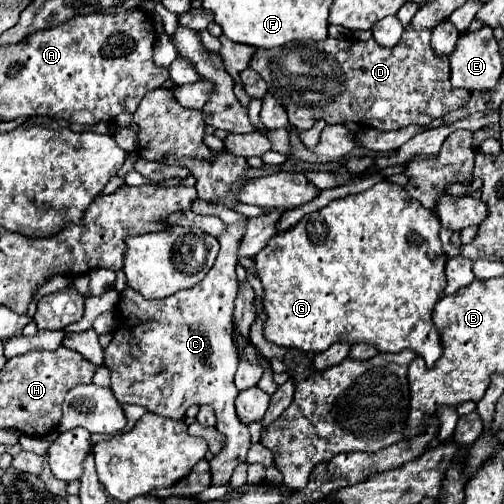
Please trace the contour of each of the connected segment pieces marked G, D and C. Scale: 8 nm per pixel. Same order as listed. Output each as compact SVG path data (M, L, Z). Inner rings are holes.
M387 180L303 216L297 226L273 236L255 256L265 290L265 338L277 346L297 348L303 354L323 352L337 342L365 342L373 344L377 352L409 348L431 366L443 354L441 338L431 322L431 310L445 290L447 254L439 230L441 222L433 210L423 208L399 184Z
M411 26L405 28L403 38L401 38L401 42L399 42L395 48L381 48L373 38L367 40L367 42L363 42L363 40L359 40L359 38L353 38L353 40L347 42L345 38L337 40L337 38L327 36L325 40L317 40L317 42L315 42L315 40L289 42L289 44L285 44L285 46L281 46L281 48L271 48L271 50L267 50L267 48L257 48L257 52L253 54L249 66L251 66L253 70L257 70L257 74L267 82L269 92L285 106L285 110L287 110L287 114L289 114L289 122L291 122L293 126L297 126L299 130L309 130L309 128L313 126L313 120L319 120L319 118L327 120L327 124L343 124L345 120L353 120L353 122L357 122L359 126L369 126L369 128L377 128L377 130L399 130L399 128L405 128L405 126L411 126L411 124L421 124L421 126L425 126L425 124L429 124L433 118L441 118L441 116L445 116L447 112L465 106L467 100L469 100L469 96L471 96L469 90L459 90L459 88L453 88L453 86L451 86L451 80L449 80L449 58L445 58L445 56L435 56L433 50L431 50L429 38L431 38L431 32L415 32Z
M237 222L227 226L223 236L219 238L221 250L219 256L213 264L213 268L207 272L207 276L193 288L175 292L173 296L165 300L145 300L131 288L125 288L121 292L119 304L117 304L117 316L119 316L119 326L113 332L111 344L105 348L105 366L111 370L111 390L119 404L137 404L145 406L149 412L167 416L167 418L183 418L187 408L197 404L209 404L215 410L217 418L217 430L225 434L227 442L223 450L211 460L211 480L213 486L223 486L229 482L233 470L245 462L249 446L251 446L251 436L249 428L241 424L241 420L235 414L235 396L237 388L233 384L233 376L237 372L237 348L233 342L231 334L231 324L233 324L233 300L237 296L237 276L235 276L235 266L237 266L237 246L239 240L245 232L245 222Z

